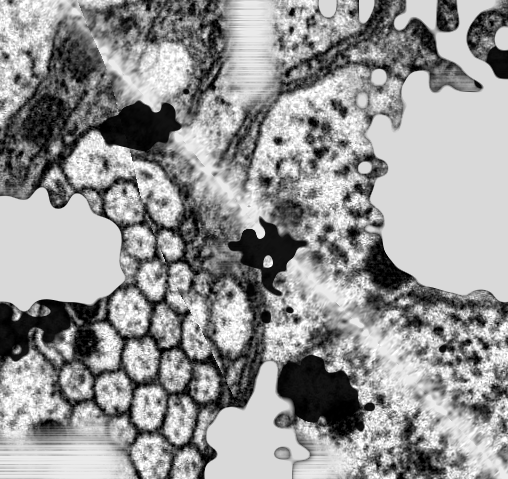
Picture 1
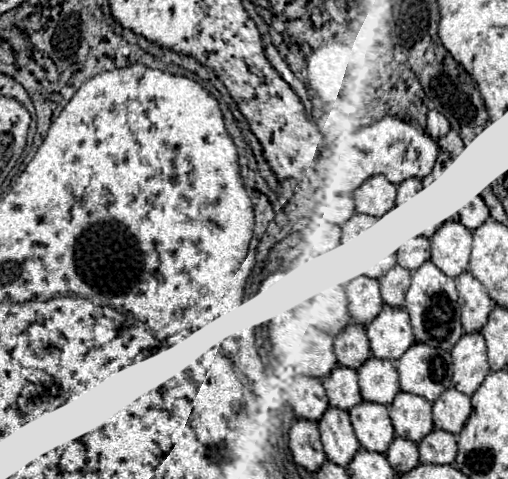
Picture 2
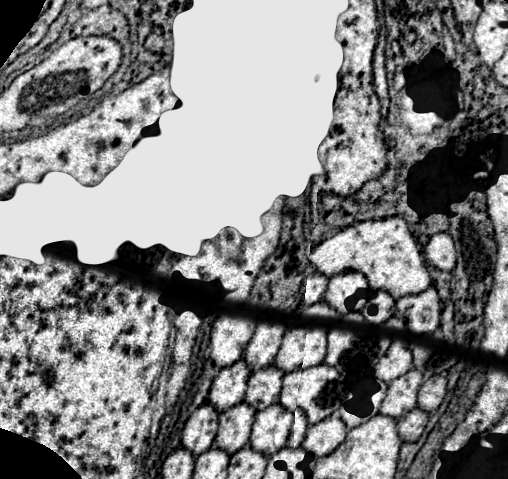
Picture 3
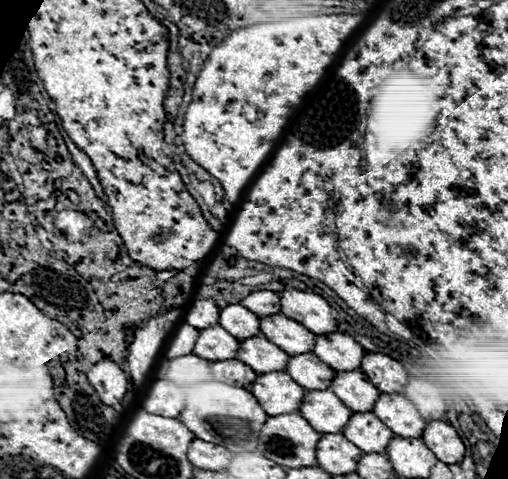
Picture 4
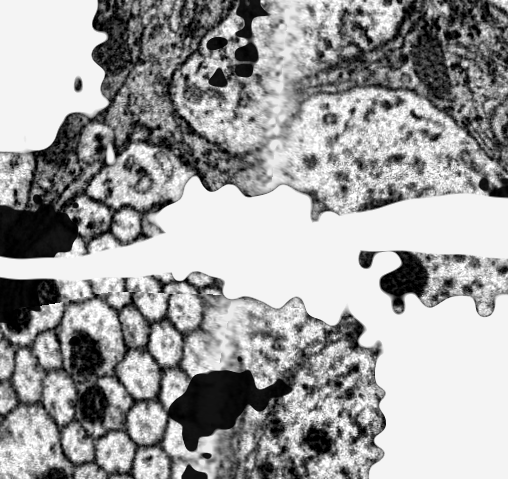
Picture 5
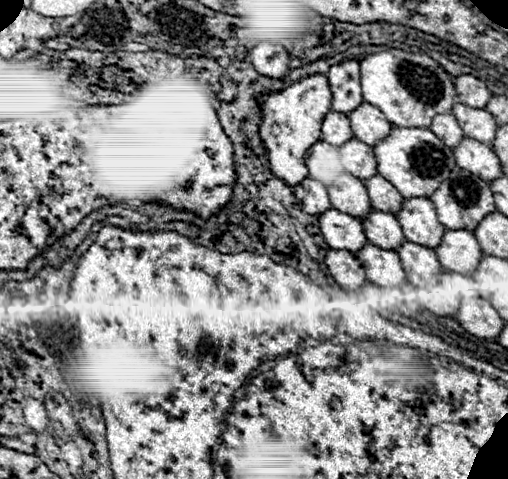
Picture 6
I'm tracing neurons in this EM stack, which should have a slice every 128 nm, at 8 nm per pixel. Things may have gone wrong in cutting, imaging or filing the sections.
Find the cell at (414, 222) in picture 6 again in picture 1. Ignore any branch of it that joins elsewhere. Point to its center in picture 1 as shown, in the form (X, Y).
(128, 310)

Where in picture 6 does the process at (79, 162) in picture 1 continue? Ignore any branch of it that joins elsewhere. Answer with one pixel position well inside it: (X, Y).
(292, 118)

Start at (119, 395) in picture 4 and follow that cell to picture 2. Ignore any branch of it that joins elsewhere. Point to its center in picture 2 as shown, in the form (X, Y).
(437, 125)

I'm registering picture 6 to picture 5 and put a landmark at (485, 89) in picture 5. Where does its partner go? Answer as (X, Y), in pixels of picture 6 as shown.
(30, 363)

